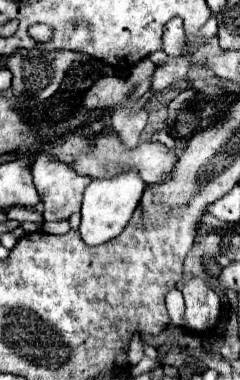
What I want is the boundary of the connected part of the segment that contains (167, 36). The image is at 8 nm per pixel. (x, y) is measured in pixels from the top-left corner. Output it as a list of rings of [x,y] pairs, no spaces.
[[[179,17],[168,21],[164,28],[164,52],[168,56],[178,56],[184,50],[185,32],[183,21]]]

